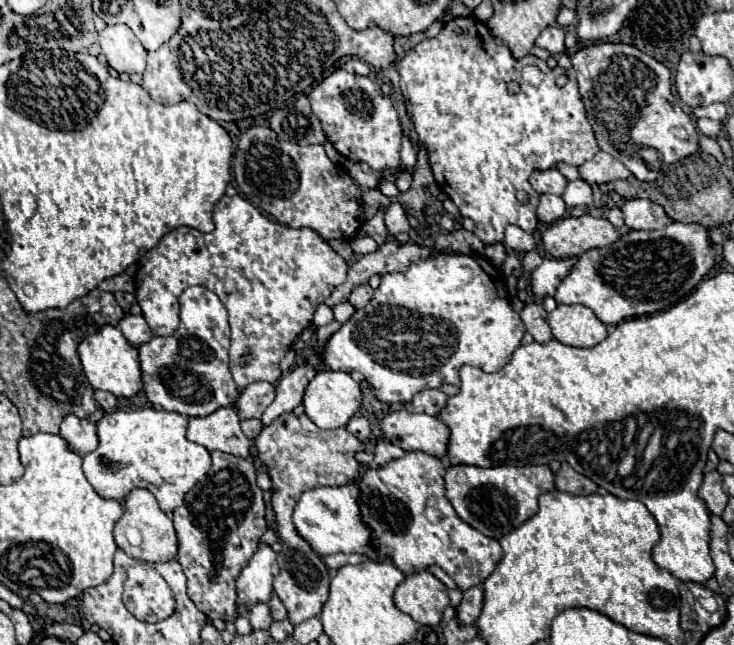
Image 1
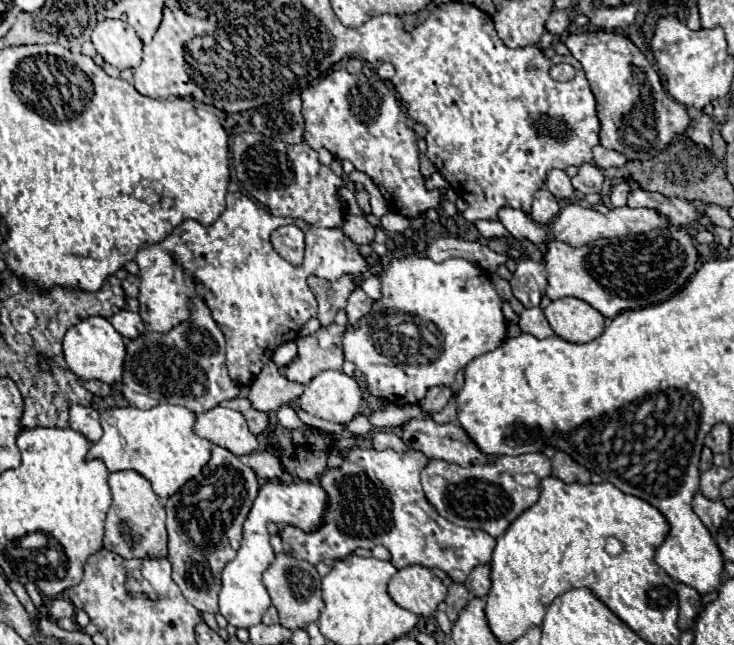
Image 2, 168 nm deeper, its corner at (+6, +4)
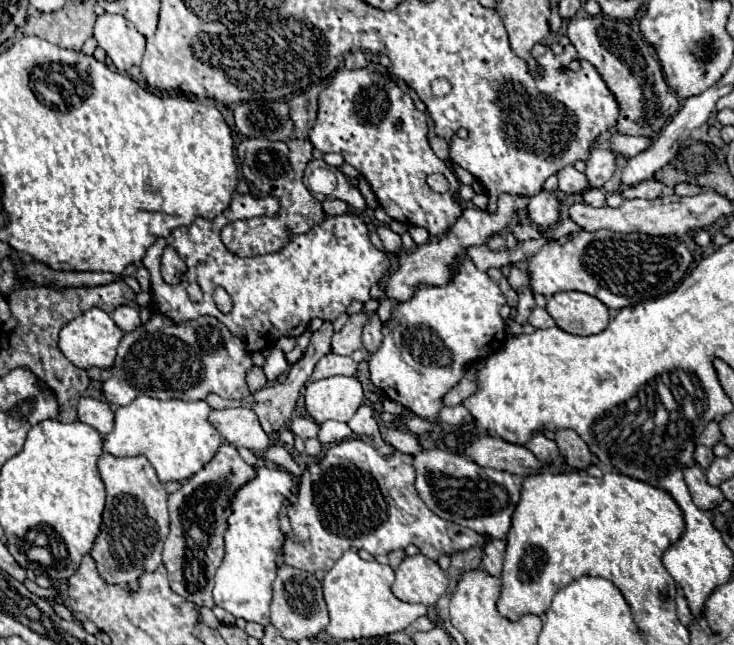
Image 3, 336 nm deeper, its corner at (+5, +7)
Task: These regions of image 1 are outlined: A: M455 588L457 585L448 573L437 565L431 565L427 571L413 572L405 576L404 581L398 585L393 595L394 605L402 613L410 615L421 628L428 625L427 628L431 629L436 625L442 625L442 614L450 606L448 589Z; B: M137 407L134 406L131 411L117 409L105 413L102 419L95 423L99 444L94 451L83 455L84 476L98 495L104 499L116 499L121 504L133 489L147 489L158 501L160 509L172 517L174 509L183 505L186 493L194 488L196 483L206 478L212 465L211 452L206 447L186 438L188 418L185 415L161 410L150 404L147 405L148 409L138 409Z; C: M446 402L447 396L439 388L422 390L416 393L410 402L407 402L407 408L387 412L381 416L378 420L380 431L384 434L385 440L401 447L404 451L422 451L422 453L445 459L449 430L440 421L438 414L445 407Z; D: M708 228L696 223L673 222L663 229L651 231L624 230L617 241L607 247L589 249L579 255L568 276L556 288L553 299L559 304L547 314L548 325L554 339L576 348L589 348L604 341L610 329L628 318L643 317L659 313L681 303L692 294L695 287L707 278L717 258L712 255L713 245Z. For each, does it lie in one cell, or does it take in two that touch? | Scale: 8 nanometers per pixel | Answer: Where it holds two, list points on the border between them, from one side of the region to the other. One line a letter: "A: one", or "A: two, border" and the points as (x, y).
A: two, border (427, 570), (438, 579), (447, 589)
B: one
C: two, border (407, 408), (411, 411), (425, 412), (437, 416)
D: two, border (559, 304), (583, 304), (609, 327)

